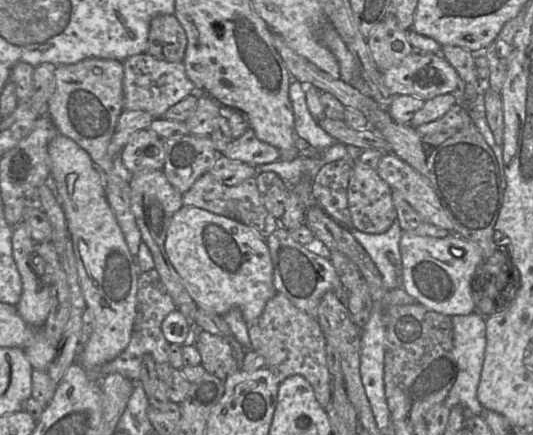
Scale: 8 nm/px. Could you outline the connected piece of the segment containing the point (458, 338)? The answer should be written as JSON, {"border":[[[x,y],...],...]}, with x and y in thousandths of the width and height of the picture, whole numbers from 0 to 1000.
{"border":[[[887,715],[876,724],[848,726],[850,743],[850,807],[859,832],[859,867],[844,901],[833,917],[833,926],[846,940],[865,933],[874,963],[884,954],[904,954],[906,936],[895,917],[895,892],[901,878],[906,844],[914,775],[912,731]]]}

